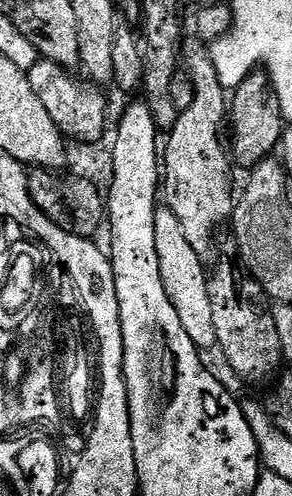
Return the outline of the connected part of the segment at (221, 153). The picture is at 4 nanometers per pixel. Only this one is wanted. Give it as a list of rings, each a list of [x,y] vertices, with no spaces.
[[[187,46],[184,51],[184,67],[194,82],[196,101],[180,112],[176,125],[168,133],[170,140],[164,143],[164,203],[176,213],[192,249],[206,257],[214,247],[218,226],[233,216],[236,199],[233,194],[230,196],[232,163],[218,136],[228,115],[228,91],[220,85],[220,77],[216,77],[209,50],[197,46]]]

